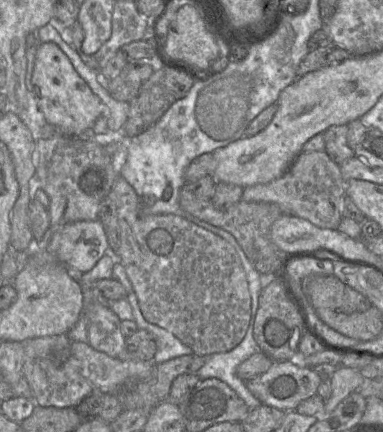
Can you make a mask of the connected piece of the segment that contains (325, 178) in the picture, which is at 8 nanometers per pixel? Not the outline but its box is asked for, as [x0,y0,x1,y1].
[242,151,346,230]

